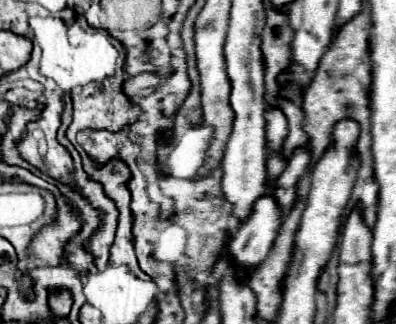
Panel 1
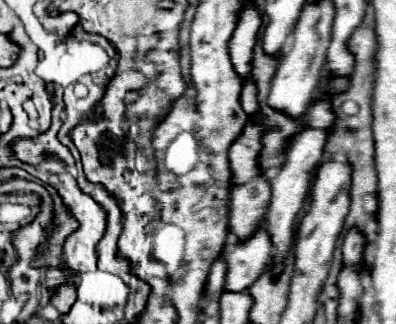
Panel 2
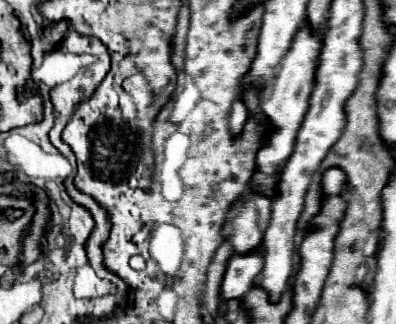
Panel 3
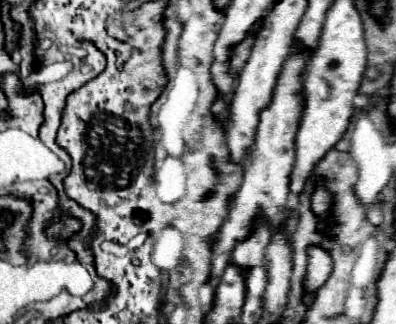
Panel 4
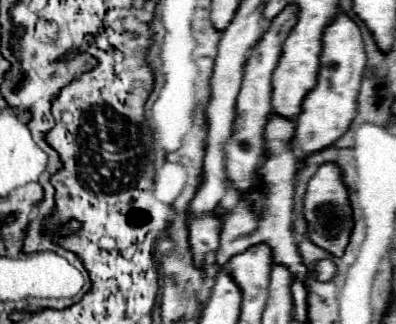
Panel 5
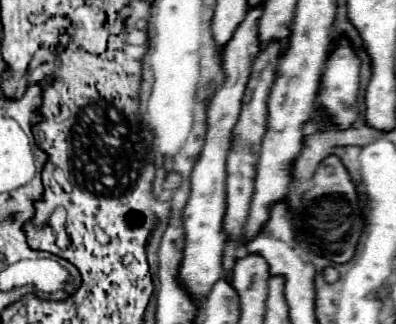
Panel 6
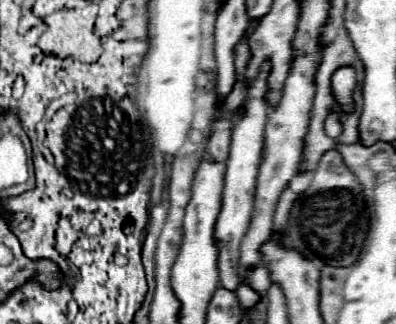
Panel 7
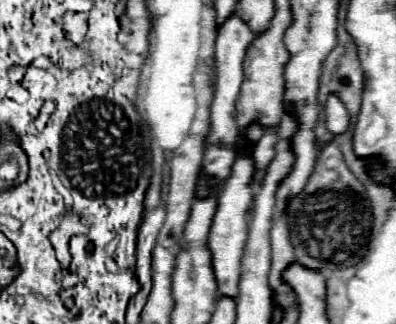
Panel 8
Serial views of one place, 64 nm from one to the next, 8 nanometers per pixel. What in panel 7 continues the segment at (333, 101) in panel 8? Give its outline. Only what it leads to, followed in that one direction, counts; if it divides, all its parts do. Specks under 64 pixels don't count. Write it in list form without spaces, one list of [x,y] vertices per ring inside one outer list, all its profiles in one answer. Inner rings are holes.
[[[338,112],[338,114],[330,114],[330,116],[326,118],[326,134],[332,136],[332,138],[336,138],[336,136],[340,136],[340,132],[342,132],[340,112]]]

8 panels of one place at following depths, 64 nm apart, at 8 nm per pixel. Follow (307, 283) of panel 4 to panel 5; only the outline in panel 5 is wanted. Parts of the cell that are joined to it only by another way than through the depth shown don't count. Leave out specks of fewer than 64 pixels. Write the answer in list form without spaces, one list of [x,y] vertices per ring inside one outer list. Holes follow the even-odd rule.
[[[318,260],[316,266],[314,266],[314,272],[316,272],[316,280],[326,282],[326,280],[334,278],[334,274],[336,274],[336,266],[334,266],[332,260]]]

